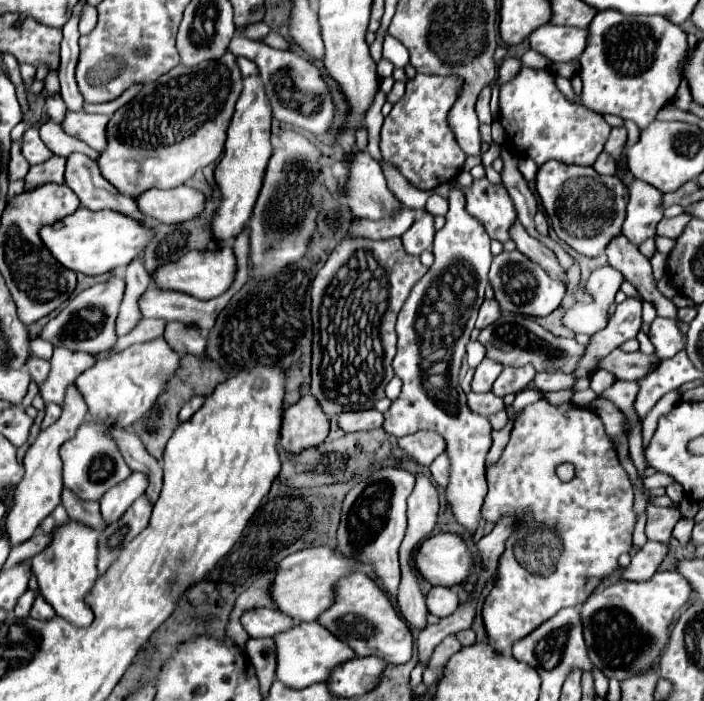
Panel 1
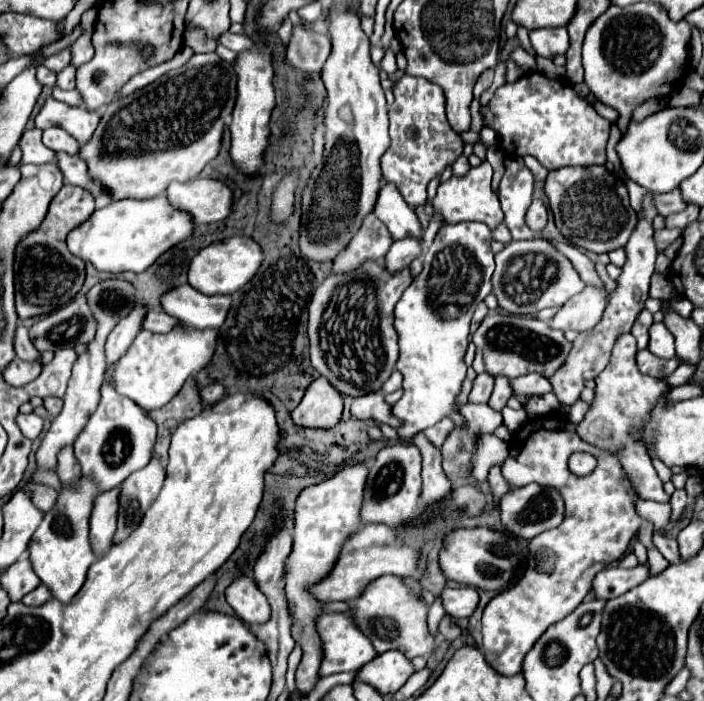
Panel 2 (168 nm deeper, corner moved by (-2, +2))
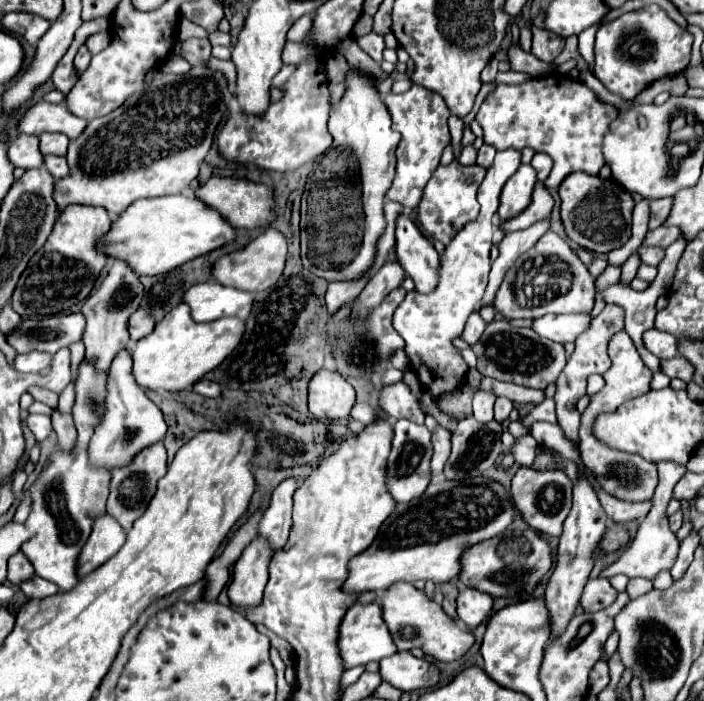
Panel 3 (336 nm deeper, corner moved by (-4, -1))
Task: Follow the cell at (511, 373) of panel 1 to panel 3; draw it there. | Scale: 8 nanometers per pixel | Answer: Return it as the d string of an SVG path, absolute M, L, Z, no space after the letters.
M498 398L496 404L494 404L494 416L496 416L496 420L498 420L498 422L506 420L506 418L510 416L512 408L514 408L512 400L508 400L508 398Z

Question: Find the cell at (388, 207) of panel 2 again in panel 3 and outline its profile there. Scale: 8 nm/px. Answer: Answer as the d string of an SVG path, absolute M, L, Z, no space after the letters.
M406 212L396 226L396 254L404 272L414 280L416 292L428 294L438 286L440 256Z

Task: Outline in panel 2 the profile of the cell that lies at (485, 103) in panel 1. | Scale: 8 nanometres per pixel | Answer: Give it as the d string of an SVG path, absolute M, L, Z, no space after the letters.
M486 71L482 73L482 77L476 81L476 87L474 87L474 99L480 99L480 95L492 85L492 79L494 79L494 71Z

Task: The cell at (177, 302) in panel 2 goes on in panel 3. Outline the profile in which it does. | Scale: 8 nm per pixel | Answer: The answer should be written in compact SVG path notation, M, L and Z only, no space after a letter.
M204 282L192 286L184 294L184 302L192 308L196 322L212 322L224 316L248 318L254 308L254 294L218 282Z

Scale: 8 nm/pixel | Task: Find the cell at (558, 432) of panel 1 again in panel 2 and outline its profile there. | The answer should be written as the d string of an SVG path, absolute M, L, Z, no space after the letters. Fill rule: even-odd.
M554 413L528 421L524 427L520 427L512 435L510 455L502 465L502 475L506 477L510 491L520 489L528 483L538 483L542 487L554 487L564 499L562 523L556 529L544 531L528 541L528 555L526 555L524 573L520 575L520 579L512 587L508 587L502 593L498 593L496 597L492 597L484 609L484 615L482 615L482 635L484 635L482 651L484 651L486 661L498 673L514 675L522 669L522 657L530 651L530 645L534 645L534 641L552 623L560 621L562 617L572 613L582 603L586 593L592 589L594 575L600 573L606 565L618 561L626 553L632 537L636 535L636 531L642 525L642 519L634 507L634 501L638 495L634 493L634 487L630 485L630 479L626 477L616 453L606 451L606 449L598 449L598 447L586 443L578 435L574 423L570 423L568 419L562 419ZM574 451L584 451L584 453L590 453L596 457L598 465L590 475L576 477L568 471L568 457Z

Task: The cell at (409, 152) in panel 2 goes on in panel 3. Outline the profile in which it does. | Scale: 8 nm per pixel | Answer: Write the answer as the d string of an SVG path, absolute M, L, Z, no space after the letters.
M412 84L412 88L402 94L390 92L384 98L384 104L392 116L392 128L402 134L402 140L396 152L398 156L396 178L386 198L400 202L406 208L416 208L416 204L420 204L420 196L424 192L424 184L428 182L428 176L432 174L432 168L440 164L442 150L450 142L450 132L448 132L450 110L440 94L428 92L426 88L420 88L416 84Z

